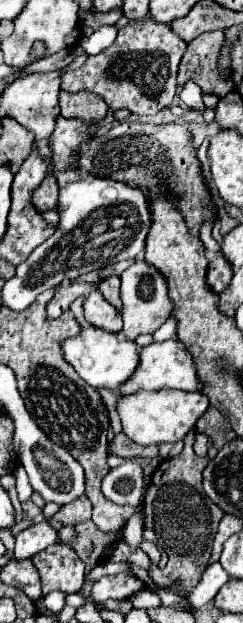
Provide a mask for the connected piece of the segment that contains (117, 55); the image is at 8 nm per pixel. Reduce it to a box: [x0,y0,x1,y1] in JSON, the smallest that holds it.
[63,19,187,115]

